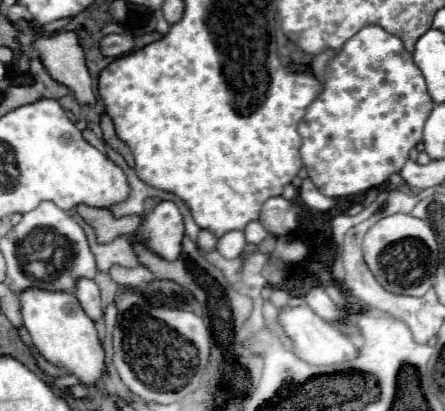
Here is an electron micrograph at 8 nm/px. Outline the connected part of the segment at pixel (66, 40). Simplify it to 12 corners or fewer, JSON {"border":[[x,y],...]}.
{"border":[[73,32],[37,34],[43,66],[75,94],[95,102],[85,56]]}

